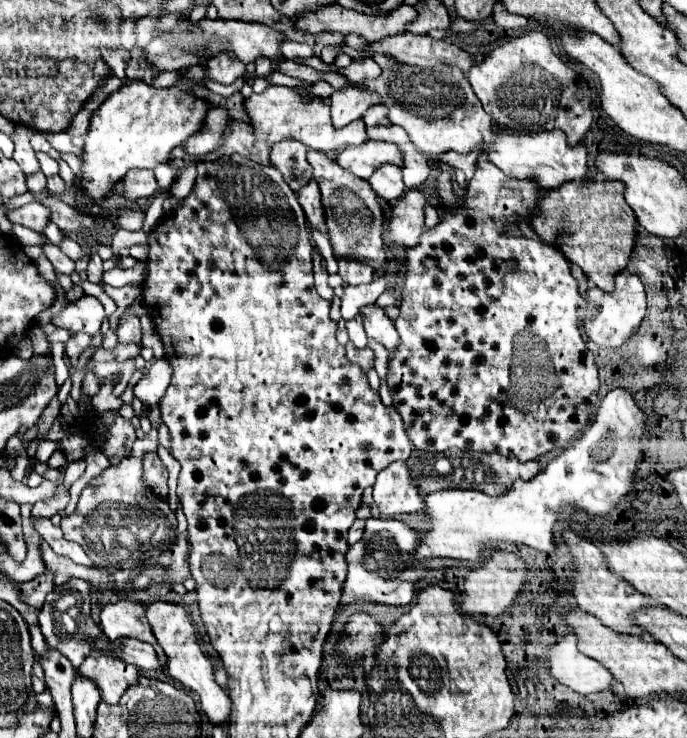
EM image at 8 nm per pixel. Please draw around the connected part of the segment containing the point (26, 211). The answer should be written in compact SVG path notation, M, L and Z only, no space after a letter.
M30 202L30 204L26 204L26 206L18 208L18 210L8 212L8 218L14 224L22 224L22 226L26 226L30 230L44 232L44 228L50 222L50 210L40 202Z

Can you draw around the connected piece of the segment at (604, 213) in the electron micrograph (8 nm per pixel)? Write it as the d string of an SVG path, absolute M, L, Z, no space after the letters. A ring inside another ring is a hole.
M566 182L546 192L530 222L544 242L562 244L564 256L578 264L604 292L614 290L614 276L626 270L634 252L638 220L624 200L622 182ZM560 232L562 236L556 242Z

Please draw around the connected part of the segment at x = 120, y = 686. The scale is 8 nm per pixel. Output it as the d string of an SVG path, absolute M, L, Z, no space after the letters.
M90 652L82 662L78 674L94 678L100 696L108 704L116 704L128 686L138 682L138 668L118 660L118 656L102 656L102 652Z

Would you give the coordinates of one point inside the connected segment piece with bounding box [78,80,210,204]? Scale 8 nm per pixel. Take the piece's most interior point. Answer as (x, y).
(138, 126)

